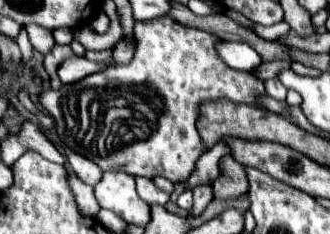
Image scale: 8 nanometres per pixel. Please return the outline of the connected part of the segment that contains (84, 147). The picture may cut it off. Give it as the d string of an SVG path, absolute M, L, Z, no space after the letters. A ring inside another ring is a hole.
M170 16L156 18L152 22L134 24L136 52L128 64L110 66L96 74L90 74L74 84L62 84L58 90L42 90L38 100L48 116L56 122L58 138L64 146L96 162L104 172L126 172L130 176L156 178L162 176L170 182L182 182L194 170L196 160L204 148L196 132L198 106L206 100L230 98L232 102L244 102L258 106L256 94L264 92L262 80L250 72L238 72L228 68L214 52L218 38L204 30L188 28Z

